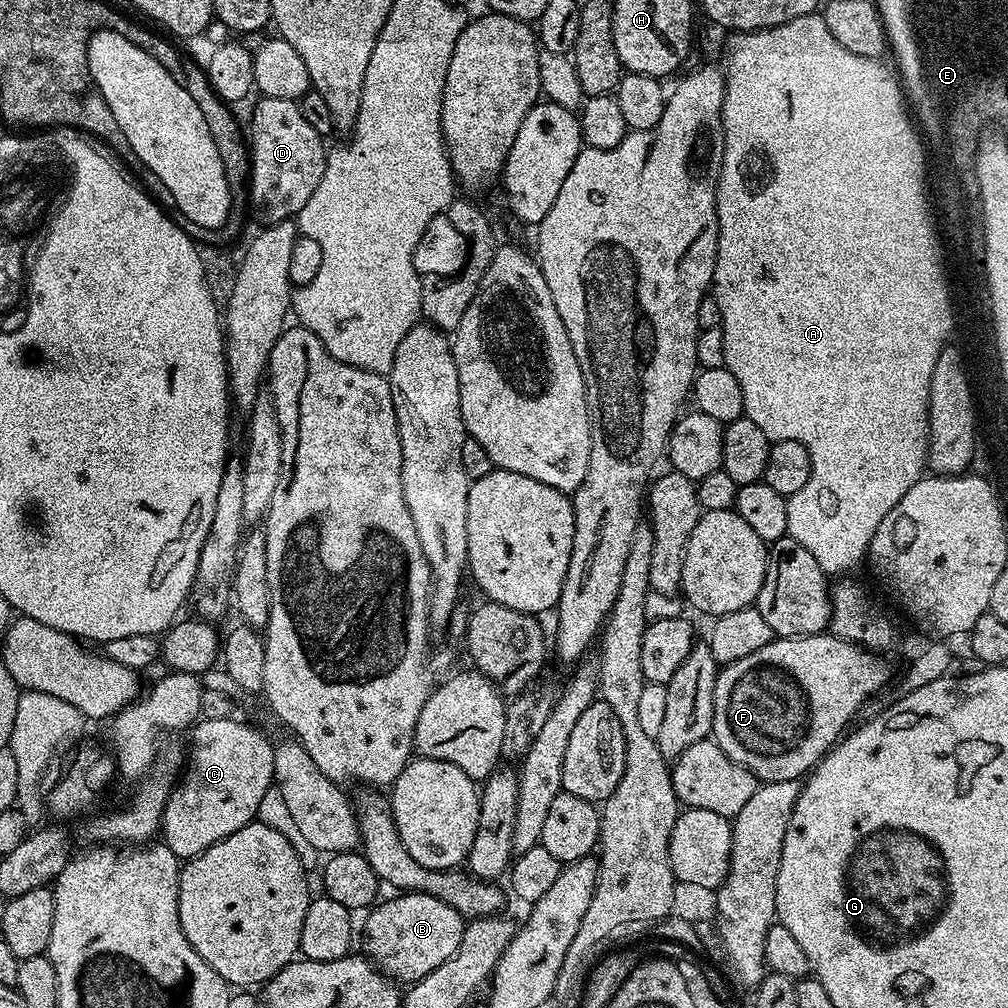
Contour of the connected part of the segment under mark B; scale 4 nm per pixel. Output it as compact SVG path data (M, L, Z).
M425 892L396 894L393 900L381 899L364 920L363 955L393 981L405 980L411 986L426 978L430 970L438 970L451 958L462 942L465 917Z

